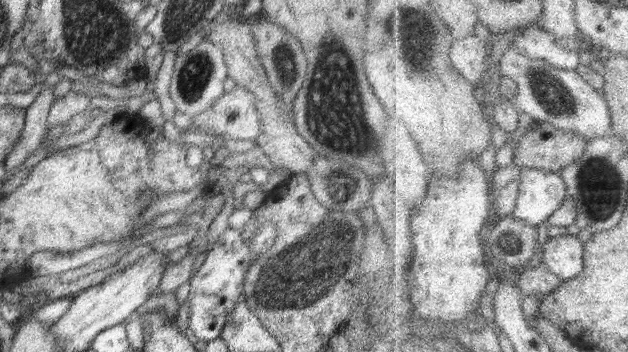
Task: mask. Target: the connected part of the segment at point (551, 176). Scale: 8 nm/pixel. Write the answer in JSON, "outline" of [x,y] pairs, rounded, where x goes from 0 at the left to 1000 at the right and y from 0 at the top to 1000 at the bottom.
{"outline":[[[836,474],[826,483],[825,500],[831,511],[831,534],[826,585],[818,611],[822,619],[838,625],[850,645],[858,645],[860,636],[879,622],[879,614],[898,588],[908,545],[895,489]]]}

